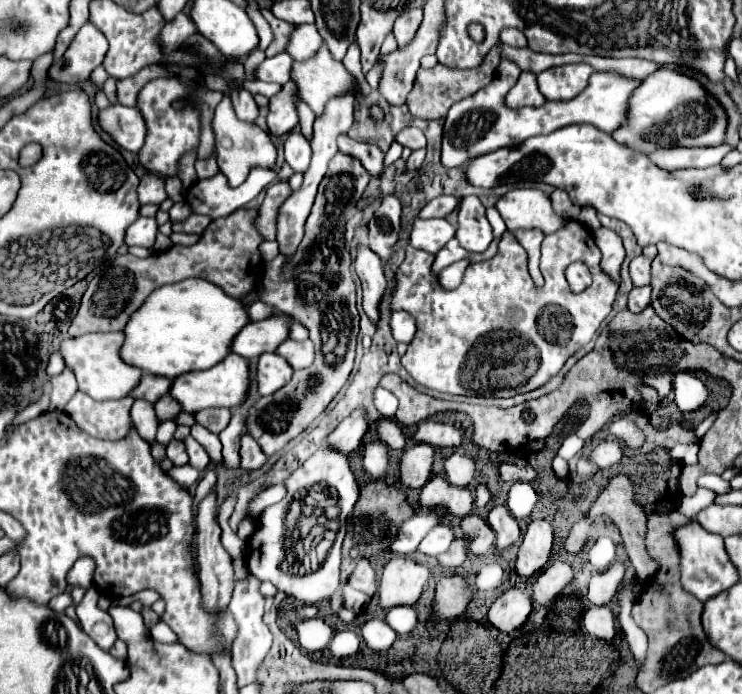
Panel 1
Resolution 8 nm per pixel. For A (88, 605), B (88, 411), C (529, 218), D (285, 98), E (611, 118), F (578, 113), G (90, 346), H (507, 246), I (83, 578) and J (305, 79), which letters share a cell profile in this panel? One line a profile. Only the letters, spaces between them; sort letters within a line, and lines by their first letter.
A
B
C
D
E F
G
H
I
J

